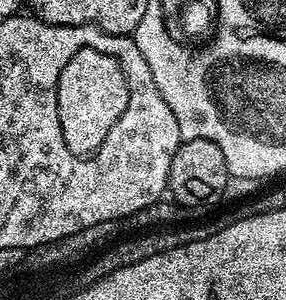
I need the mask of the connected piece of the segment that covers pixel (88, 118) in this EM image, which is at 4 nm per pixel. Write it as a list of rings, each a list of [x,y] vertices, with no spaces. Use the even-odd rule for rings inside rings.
[[[82,47],[69,59],[58,78],[58,121],[69,151],[75,155],[94,154],[112,128],[118,126],[128,104],[127,78],[116,56]]]

